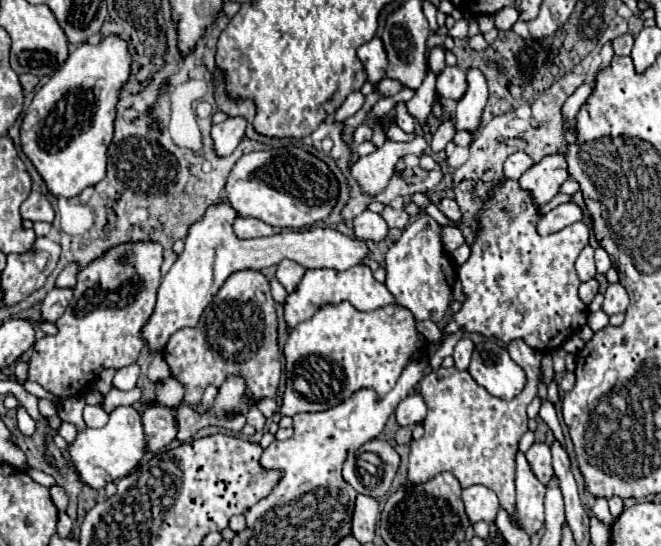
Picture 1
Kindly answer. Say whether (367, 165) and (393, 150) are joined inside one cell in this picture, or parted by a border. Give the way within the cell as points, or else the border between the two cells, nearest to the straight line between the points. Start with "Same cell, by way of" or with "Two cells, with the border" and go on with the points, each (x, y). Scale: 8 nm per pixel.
Same cell, by way of (378, 158)

